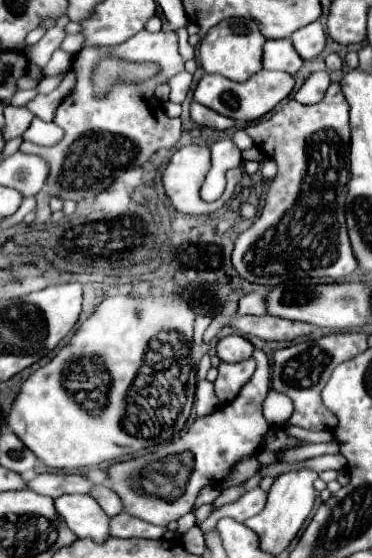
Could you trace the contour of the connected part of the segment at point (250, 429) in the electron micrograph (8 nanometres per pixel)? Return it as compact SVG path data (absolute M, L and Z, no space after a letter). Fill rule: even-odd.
M260 348L252 356L256 360L254 378L240 390L236 400L208 416L198 416L172 442L158 446L158 450L116 462L106 470L108 488L120 496L124 512L156 526L168 526L192 510L200 488L224 480L238 460L258 452L262 436L270 428L262 416L262 402L270 390L270 364Z

